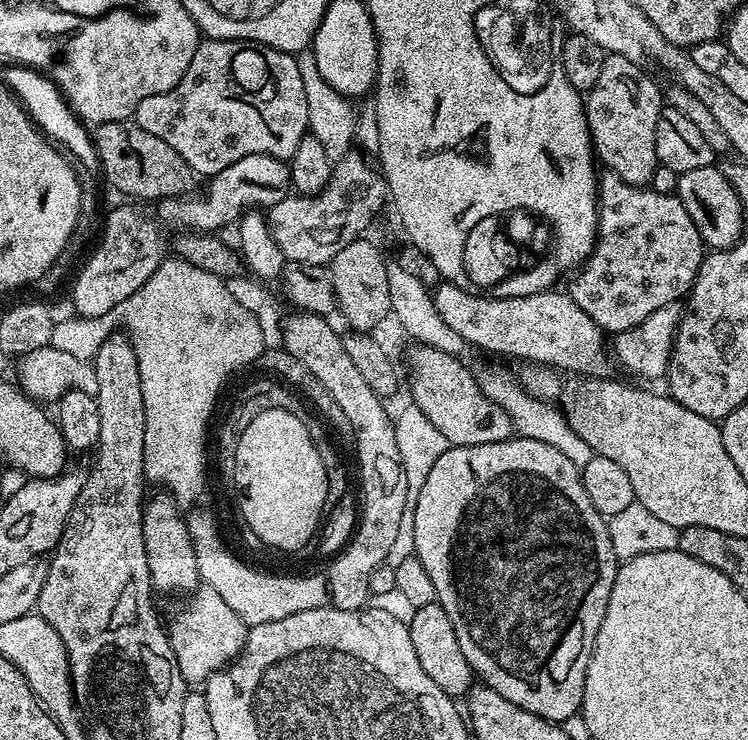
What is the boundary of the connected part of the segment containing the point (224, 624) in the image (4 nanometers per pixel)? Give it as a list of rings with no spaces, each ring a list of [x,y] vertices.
[[[197,587],[188,599],[192,600],[173,614],[172,621],[167,621],[166,631],[185,685],[200,686],[240,655],[248,641],[249,625],[210,587]]]

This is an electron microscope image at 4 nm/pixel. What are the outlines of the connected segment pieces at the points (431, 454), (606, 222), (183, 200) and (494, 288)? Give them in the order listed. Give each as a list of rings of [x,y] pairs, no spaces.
[[[409,403],[408,408],[404,408],[394,416],[396,425],[396,437],[398,438],[398,458],[402,458],[402,470],[406,470],[406,510],[402,510],[402,519],[398,526],[398,535],[394,537],[394,543],[390,545],[390,554],[387,563],[391,568],[396,568],[401,562],[406,562],[406,558],[414,555],[416,547],[414,546],[414,506],[418,502],[418,494],[422,494],[422,486],[426,486],[426,478],[430,475],[430,470],[442,454],[450,447],[446,436],[441,433],[430,422],[426,415],[416,404]]]
[[[607,170],[598,176],[598,211],[596,213],[596,245],[575,273],[570,295],[605,333],[625,332],[638,322],[650,318],[654,310],[683,301],[692,288],[694,278],[702,266],[706,245],[694,226],[694,218],[686,214],[686,206],[675,194],[653,192],[651,187],[632,188],[622,182],[618,174]]]
[[[246,154],[238,162],[230,162],[226,170],[207,181],[208,189],[201,196],[189,194],[159,201],[156,216],[168,228],[191,230],[196,234],[216,234],[227,224],[235,225],[245,210],[256,210],[282,202],[289,195],[290,170],[283,160],[270,154]]]
[[[515,208],[480,216],[480,220],[476,220],[476,224],[468,227],[468,232],[464,232],[464,241],[460,243],[460,268],[464,272],[461,289],[485,296],[498,296],[502,285],[509,284],[519,276],[532,276],[532,252],[520,245],[527,242],[528,236],[520,232],[520,228],[540,227],[550,229],[550,217],[535,210]]]

